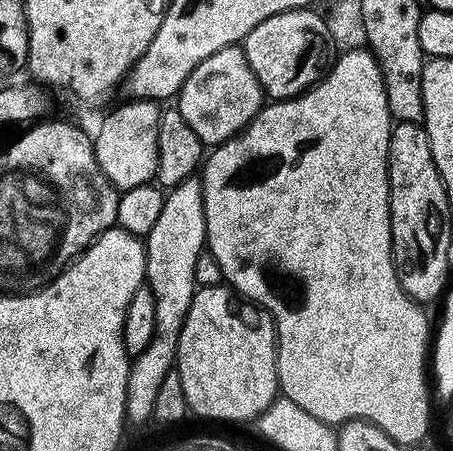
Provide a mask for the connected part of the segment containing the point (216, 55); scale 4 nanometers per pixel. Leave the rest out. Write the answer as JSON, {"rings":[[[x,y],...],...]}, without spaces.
{"rings":[[[238,45],[221,48],[221,52],[213,52],[213,56],[201,60],[177,95],[181,116],[189,120],[189,128],[211,148],[235,137],[259,113],[264,102],[264,92]]]}

